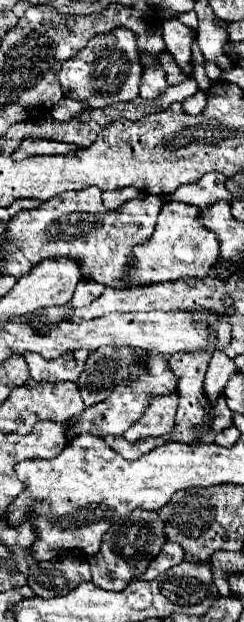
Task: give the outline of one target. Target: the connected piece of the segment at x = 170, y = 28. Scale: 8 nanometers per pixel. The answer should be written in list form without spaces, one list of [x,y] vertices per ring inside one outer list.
[[[178,19],[164,21],[164,41],[168,53],[174,57],[176,65],[182,69],[184,75],[194,75],[194,61],[192,61],[192,43],[196,39],[196,31],[182,25]]]

